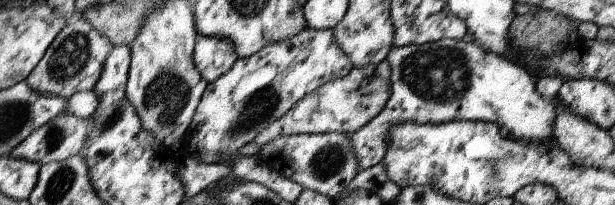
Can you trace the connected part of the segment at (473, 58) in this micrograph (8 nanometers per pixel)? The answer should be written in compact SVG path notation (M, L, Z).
M442 38L441 40L436 40L435 42L424 42L423 44L409 44L404 47L392 47L387 55L388 63L391 69L391 80L392 80L392 91L390 94L390 99L385 105L385 108L375 117L371 122L368 122L363 128L356 130L351 136L351 142L353 143L353 148L355 149L355 156L358 160L360 170L371 168L375 166L378 162L384 160L385 153L387 152L390 138L390 130L397 125L402 125L407 121L412 123L417 123L420 125L432 124L438 125L441 123L446 123L449 121L483 121L488 123L496 123L500 126L504 133L509 135L511 139L519 139L522 141L533 141L534 143L539 143L540 141L553 140L552 132L554 129L554 122L558 113L556 109L556 102L554 100L546 99L541 96L536 89L537 79L535 76L529 74L523 66L514 63L511 59L499 56L494 52L485 50L479 45L475 40L465 42L462 38Z

